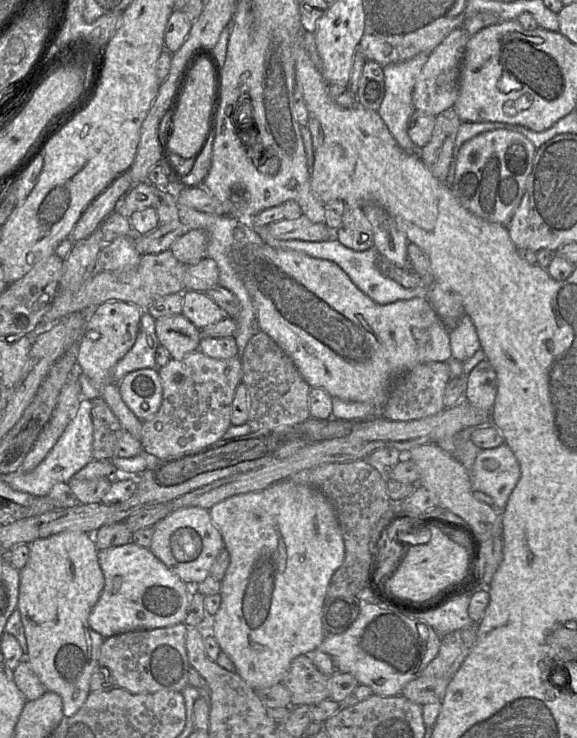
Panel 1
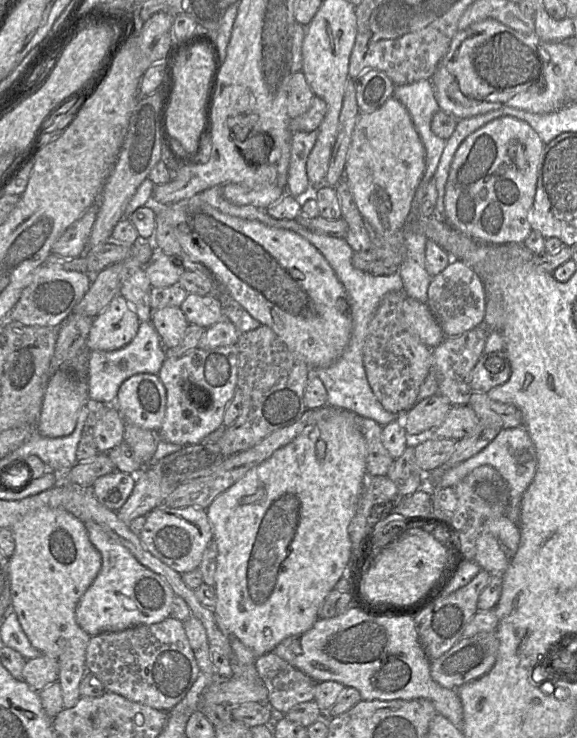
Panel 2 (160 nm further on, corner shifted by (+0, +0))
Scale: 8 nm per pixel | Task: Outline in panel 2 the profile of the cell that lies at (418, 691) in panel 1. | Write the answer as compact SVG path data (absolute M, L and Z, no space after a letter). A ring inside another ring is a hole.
M495 632L461 638L441 657L431 661L432 679L451 690L486 675L494 666L499 649Z

